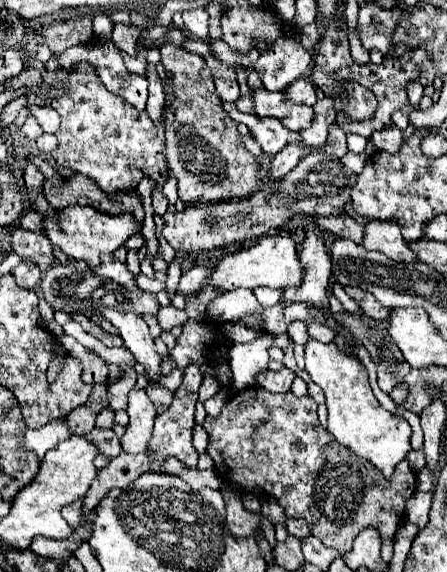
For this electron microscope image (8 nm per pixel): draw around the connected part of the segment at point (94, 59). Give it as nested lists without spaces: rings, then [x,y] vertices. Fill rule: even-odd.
[[[90,43],[90,45],[76,45],[76,47],[70,47],[66,51],[62,51],[60,55],[56,55],[56,61],[58,65],[64,69],[64,71],[70,71],[76,63],[80,61],[86,61],[90,63],[96,71],[98,71],[98,77],[102,79],[102,83],[112,91],[112,93],[118,93],[122,99],[130,101],[130,105],[134,105],[138,111],[144,111],[146,109],[146,97],[148,97],[148,81],[140,75],[134,75],[126,69],[124,61],[122,61],[122,53],[120,49],[114,45],[114,43],[104,43],[104,45],[98,45],[98,43]]]

